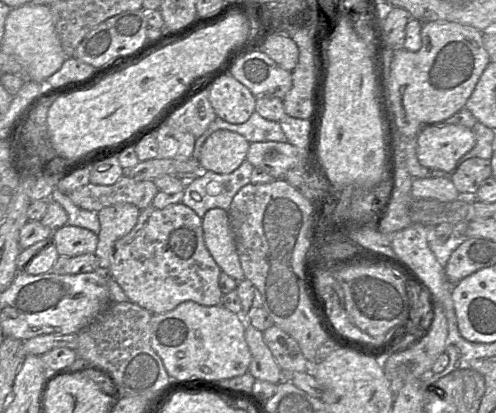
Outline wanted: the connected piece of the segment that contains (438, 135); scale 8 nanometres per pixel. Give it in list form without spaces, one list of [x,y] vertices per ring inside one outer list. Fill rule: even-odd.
[[[430,125],[416,136],[419,163],[430,169],[452,173],[458,160],[475,146],[472,129],[461,125]]]

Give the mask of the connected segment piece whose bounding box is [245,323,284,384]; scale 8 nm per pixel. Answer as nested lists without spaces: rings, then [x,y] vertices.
[[[246,323],[245,339],[251,353],[249,373],[256,380],[279,384],[284,379],[284,371],[264,342],[263,332]]]

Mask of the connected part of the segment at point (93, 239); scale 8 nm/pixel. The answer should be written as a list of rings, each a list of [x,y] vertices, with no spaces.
[[[65,225],[54,230],[52,239],[61,256],[79,256],[96,252],[98,235],[77,226]]]

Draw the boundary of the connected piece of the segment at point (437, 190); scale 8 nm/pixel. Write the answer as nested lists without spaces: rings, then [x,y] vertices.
[[[444,177],[413,178],[411,195],[416,199],[437,199],[450,202],[456,199],[474,202],[476,194],[461,194],[453,182]]]

